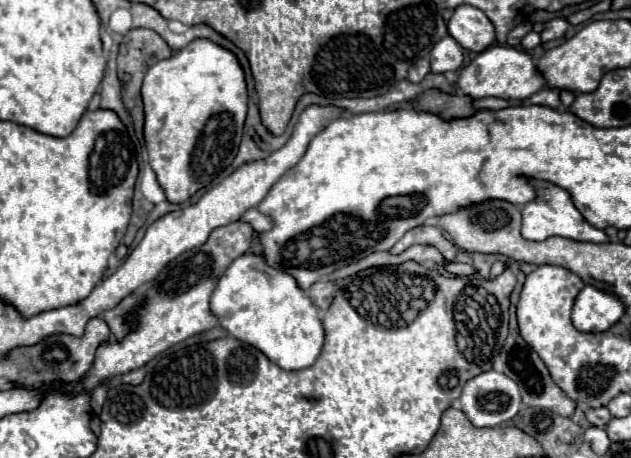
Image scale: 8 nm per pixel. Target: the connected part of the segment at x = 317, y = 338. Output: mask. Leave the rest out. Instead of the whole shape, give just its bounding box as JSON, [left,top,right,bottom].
[210,253,324,369]

